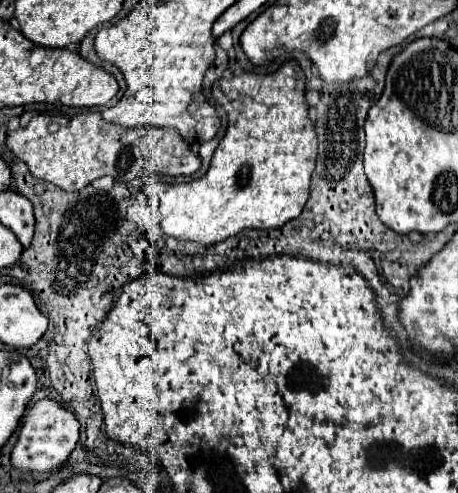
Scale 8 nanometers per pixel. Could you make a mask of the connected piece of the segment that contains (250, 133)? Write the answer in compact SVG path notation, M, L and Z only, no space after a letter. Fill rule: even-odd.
M294 59L282 63L272 75L244 73L240 77L220 79L214 83L212 93L228 113L228 129L216 147L210 169L200 179L162 185L158 193L162 231L180 241L198 241L204 245L224 241L250 227L276 229L298 217L310 197L310 177L318 151L316 127L308 115L304 71Z

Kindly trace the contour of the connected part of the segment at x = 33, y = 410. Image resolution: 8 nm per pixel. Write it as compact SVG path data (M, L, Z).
M42 397L24 415L18 443L12 449L12 465L18 469L26 469L30 473L40 473L40 475L48 473L60 467L68 459L68 455L78 443L78 437L80 437L80 425L74 413L62 407L60 401Z

